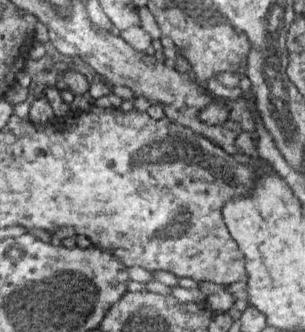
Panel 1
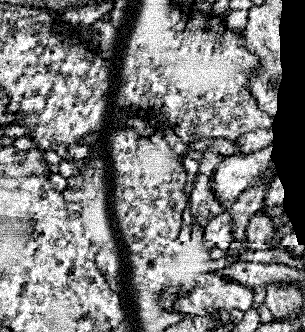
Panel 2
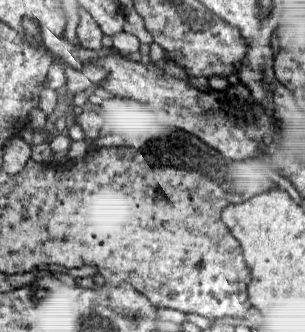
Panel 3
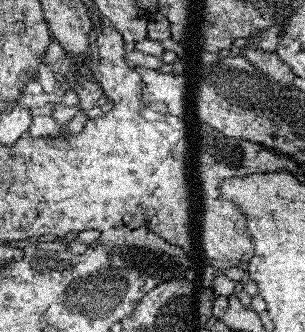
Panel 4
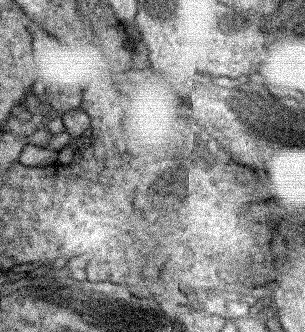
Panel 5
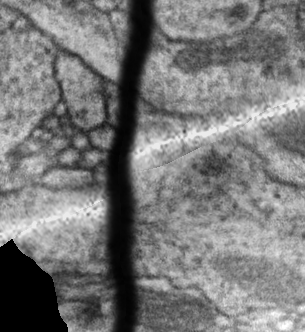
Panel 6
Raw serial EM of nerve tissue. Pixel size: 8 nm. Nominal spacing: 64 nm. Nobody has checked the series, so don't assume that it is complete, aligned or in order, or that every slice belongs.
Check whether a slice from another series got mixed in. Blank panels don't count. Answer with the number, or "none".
2

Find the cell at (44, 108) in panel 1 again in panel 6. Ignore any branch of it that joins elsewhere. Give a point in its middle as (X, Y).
(93, 158)

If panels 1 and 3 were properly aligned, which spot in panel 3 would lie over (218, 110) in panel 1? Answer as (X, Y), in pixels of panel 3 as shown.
(210, 110)

